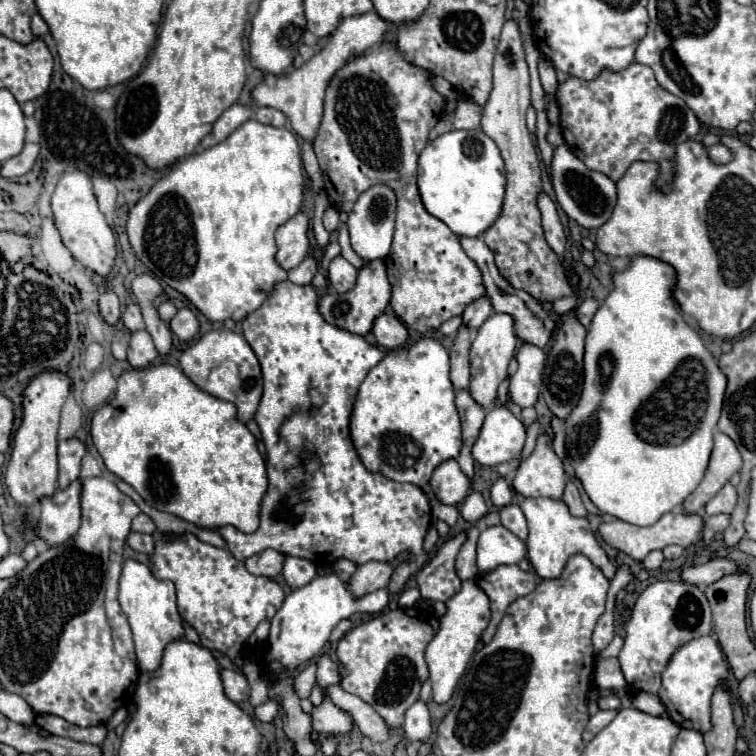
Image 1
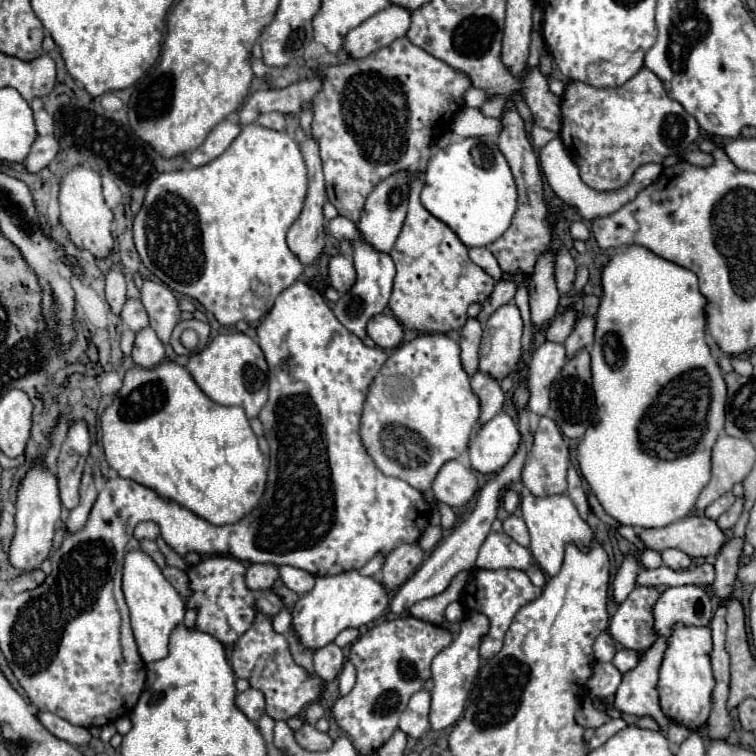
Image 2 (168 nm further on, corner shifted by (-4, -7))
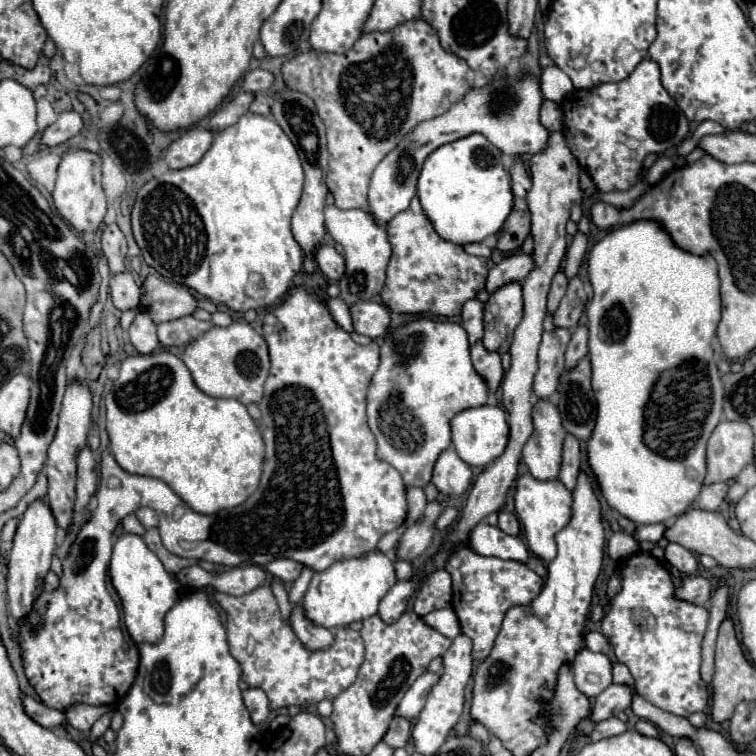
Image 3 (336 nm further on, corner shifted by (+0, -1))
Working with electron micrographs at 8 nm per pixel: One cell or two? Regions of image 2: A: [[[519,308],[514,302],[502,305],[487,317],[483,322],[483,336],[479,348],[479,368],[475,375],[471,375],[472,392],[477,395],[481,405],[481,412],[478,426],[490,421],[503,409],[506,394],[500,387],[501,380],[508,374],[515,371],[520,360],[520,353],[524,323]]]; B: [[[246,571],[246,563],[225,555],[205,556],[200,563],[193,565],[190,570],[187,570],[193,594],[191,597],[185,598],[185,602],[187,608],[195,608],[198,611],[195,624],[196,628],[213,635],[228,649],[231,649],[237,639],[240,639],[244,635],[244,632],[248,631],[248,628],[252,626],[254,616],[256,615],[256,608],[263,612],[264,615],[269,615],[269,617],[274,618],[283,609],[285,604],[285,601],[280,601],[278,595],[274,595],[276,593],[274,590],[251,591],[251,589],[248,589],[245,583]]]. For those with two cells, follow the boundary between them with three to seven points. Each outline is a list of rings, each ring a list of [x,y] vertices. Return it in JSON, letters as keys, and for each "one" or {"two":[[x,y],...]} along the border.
{"A":{"two":[[479,367],[482,371],[500,380]]},"B":"one"}

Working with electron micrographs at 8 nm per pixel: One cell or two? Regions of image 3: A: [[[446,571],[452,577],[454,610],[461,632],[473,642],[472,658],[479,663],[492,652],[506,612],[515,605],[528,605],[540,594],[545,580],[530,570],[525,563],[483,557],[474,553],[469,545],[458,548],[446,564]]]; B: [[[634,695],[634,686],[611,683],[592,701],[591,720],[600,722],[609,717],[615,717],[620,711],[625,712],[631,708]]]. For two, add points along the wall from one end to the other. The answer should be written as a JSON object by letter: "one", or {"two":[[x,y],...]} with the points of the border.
{"A":"one","B":"one"}

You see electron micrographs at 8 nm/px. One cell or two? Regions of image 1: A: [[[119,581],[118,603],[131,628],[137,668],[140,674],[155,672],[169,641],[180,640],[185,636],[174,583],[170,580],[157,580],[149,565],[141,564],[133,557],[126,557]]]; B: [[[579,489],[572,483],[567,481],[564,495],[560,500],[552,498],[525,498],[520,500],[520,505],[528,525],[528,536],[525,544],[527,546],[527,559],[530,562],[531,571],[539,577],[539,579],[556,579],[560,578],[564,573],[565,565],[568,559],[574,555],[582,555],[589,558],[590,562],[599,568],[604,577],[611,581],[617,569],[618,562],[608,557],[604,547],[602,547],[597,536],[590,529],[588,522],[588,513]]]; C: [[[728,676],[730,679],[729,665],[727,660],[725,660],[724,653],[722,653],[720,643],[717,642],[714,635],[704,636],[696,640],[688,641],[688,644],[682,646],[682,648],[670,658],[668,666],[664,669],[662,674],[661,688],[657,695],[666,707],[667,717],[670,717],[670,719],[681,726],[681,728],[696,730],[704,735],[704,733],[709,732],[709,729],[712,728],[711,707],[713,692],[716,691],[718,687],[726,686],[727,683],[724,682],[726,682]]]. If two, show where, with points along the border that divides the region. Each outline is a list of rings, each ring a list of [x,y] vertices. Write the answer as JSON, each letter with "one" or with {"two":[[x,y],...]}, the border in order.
{"A":"one","B":{"two":[[561,498],[573,515],[586,517]]},"C":"one"}

